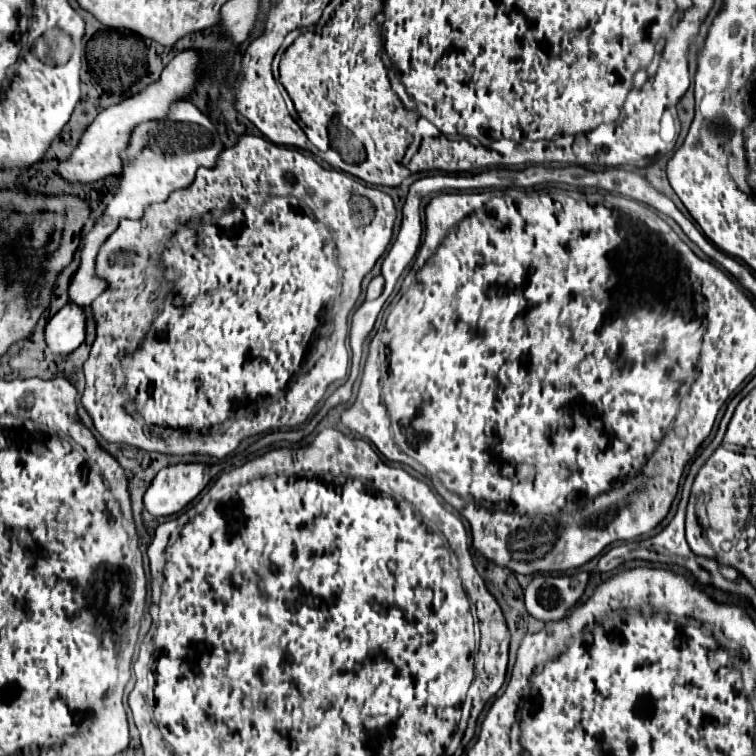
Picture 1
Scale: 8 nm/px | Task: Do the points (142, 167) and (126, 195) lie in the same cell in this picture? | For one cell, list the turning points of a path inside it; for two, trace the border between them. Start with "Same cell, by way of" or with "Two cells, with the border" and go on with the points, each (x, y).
Same cell, by way of (135, 181)

